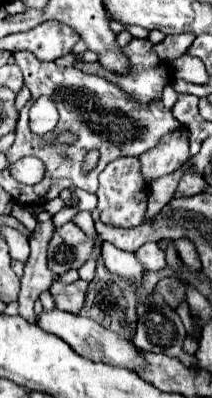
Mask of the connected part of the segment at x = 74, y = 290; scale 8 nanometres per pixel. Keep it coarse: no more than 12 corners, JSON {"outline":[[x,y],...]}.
{"outline":[[83,280],[69,284],[69,296],[57,296],[57,308],[79,314]]}

